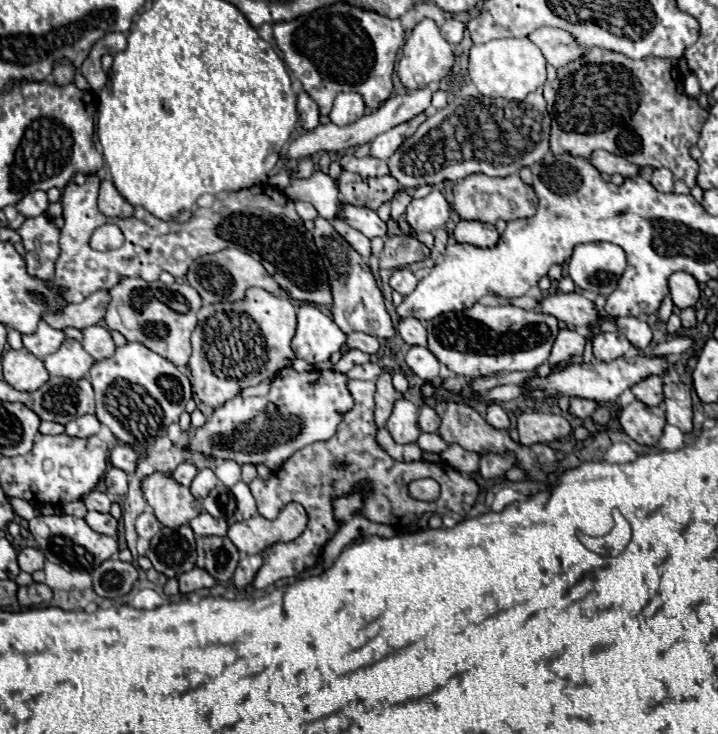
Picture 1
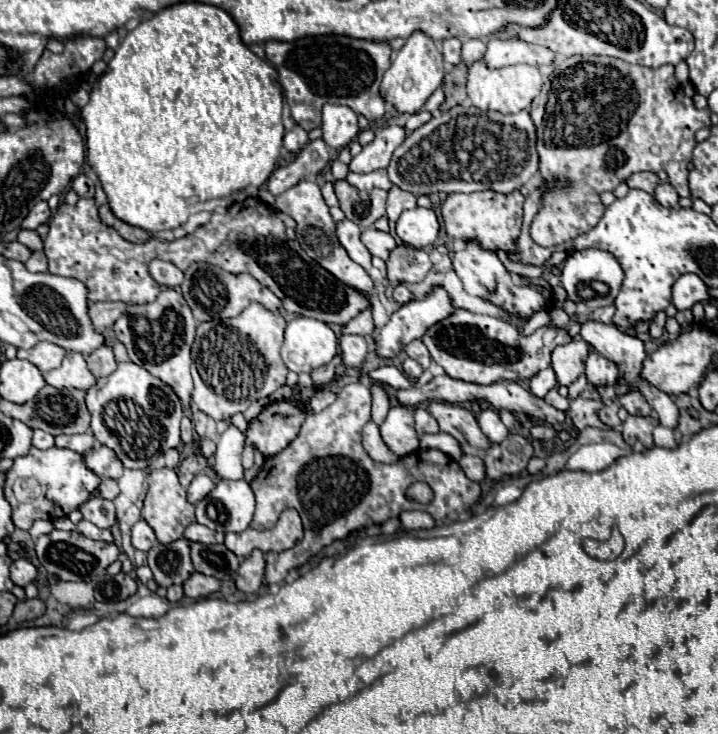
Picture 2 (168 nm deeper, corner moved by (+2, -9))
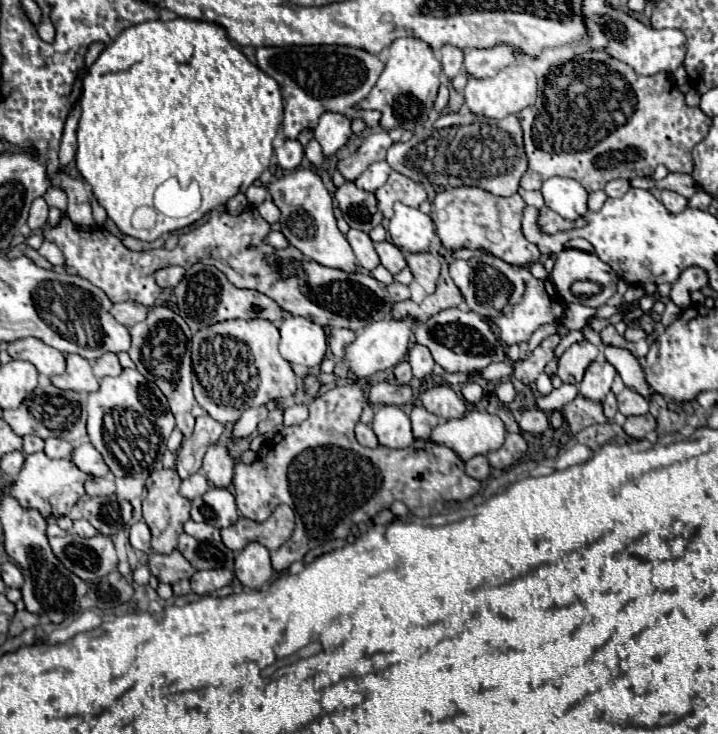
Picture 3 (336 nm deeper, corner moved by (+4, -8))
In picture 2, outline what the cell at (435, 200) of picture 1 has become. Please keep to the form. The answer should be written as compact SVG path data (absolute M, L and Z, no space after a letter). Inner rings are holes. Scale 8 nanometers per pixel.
M414 208L402 212L402 216L396 222L396 234L398 238L414 248L426 248L432 246L438 238L438 218L434 210L428 208Z

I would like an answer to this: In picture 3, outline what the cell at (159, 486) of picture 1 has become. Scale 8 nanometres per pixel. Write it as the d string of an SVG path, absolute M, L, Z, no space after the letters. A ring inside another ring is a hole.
M154 469L146 479L148 495L142 503L144 521L152 531L152 549L156 553L172 553L178 545L178 537L182 535L182 525L190 519L190 501L180 495L180 477L174 469Z

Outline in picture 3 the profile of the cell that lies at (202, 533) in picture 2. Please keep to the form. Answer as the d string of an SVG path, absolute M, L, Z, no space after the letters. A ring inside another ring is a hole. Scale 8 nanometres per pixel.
M190 519L190 521L184 525L184 531L186 531L188 535L200 539L200 541L206 541L206 539L212 537L214 527L210 527L210 525L206 525L206 523L196 523L196 521Z

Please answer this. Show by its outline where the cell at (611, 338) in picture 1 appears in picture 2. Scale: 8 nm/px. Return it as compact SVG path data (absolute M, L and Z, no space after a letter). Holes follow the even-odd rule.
M592 352L586 360L586 380L590 386L598 388L598 386L612 386L618 382L620 378L620 370L616 364L612 364L610 360L606 360L604 356L600 356L598 352Z

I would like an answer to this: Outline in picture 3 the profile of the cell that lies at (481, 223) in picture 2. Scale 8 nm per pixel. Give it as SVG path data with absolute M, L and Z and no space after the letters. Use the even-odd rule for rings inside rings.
M456 187L444 189L436 195L434 201L434 215L432 221L436 225L436 233L442 239L444 247L448 249L484 249L490 255L516 265L516 267L530 267L540 259L540 251L536 245L528 243L520 229L522 209L526 207L524 199L516 193L510 197L492 195L480 187Z

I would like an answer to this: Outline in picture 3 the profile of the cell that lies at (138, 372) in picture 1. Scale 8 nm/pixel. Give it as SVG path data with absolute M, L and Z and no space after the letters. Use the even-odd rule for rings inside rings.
M122 369L116 377L104 377L100 379L100 389L96 393L88 395L88 435L92 445L102 453L106 465L116 477L138 477L146 479L150 471L154 469L156 459L160 459L166 451L166 441L176 427L174 415L170 411L166 395L158 389L156 383L148 381L140 371L136 369Z

